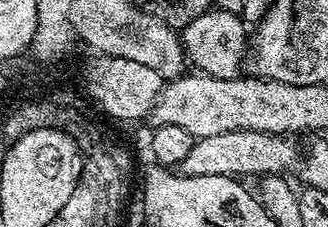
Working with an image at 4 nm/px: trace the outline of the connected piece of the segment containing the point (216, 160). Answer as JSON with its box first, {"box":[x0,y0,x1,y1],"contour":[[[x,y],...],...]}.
{"box":[180,132,300,178],"contour":[[[229,132],[228,134],[204,136],[195,139],[192,150],[180,166],[180,172],[183,176],[232,176],[235,178],[246,178],[242,176],[261,178],[267,174],[286,174],[289,173],[289,168],[296,167],[297,169],[300,164],[300,148],[298,152],[297,146],[290,140],[293,139],[272,132]]]}

